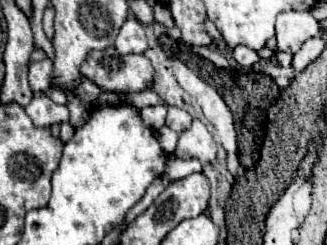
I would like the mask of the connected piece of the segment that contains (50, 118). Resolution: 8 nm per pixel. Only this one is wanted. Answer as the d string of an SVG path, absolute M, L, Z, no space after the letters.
M47 95L33 97L25 113L37 127L51 127L53 123L65 123L69 119L69 109L65 105L55 105Z

